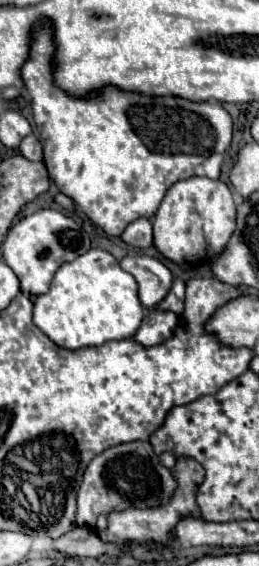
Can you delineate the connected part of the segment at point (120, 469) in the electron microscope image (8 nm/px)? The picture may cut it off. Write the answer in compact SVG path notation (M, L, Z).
M132 441L110 447L90 461L84 471L84 481L78 489L78 509L76 525L94 527L98 513L110 513L110 509L136 507L154 507L164 505L170 499L170 493L176 489L176 481L170 469L162 467L158 455L154 453L148 441Z

